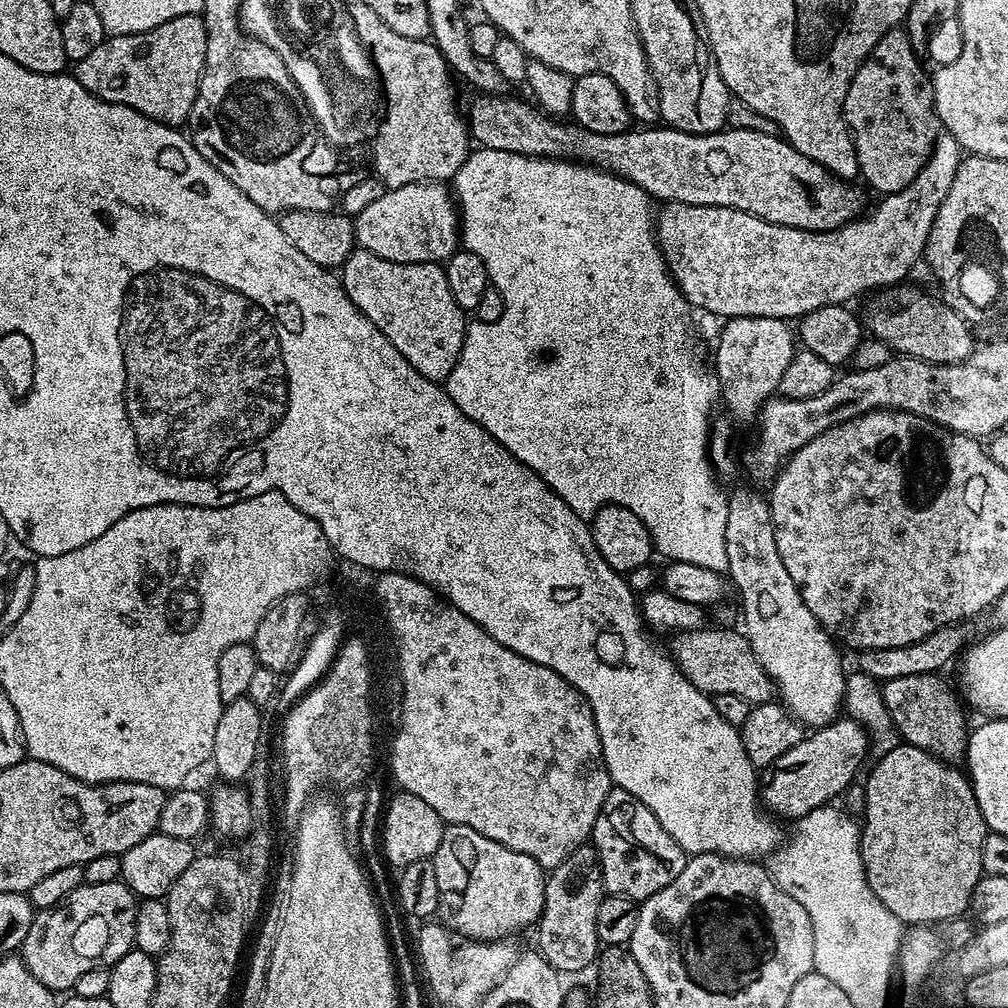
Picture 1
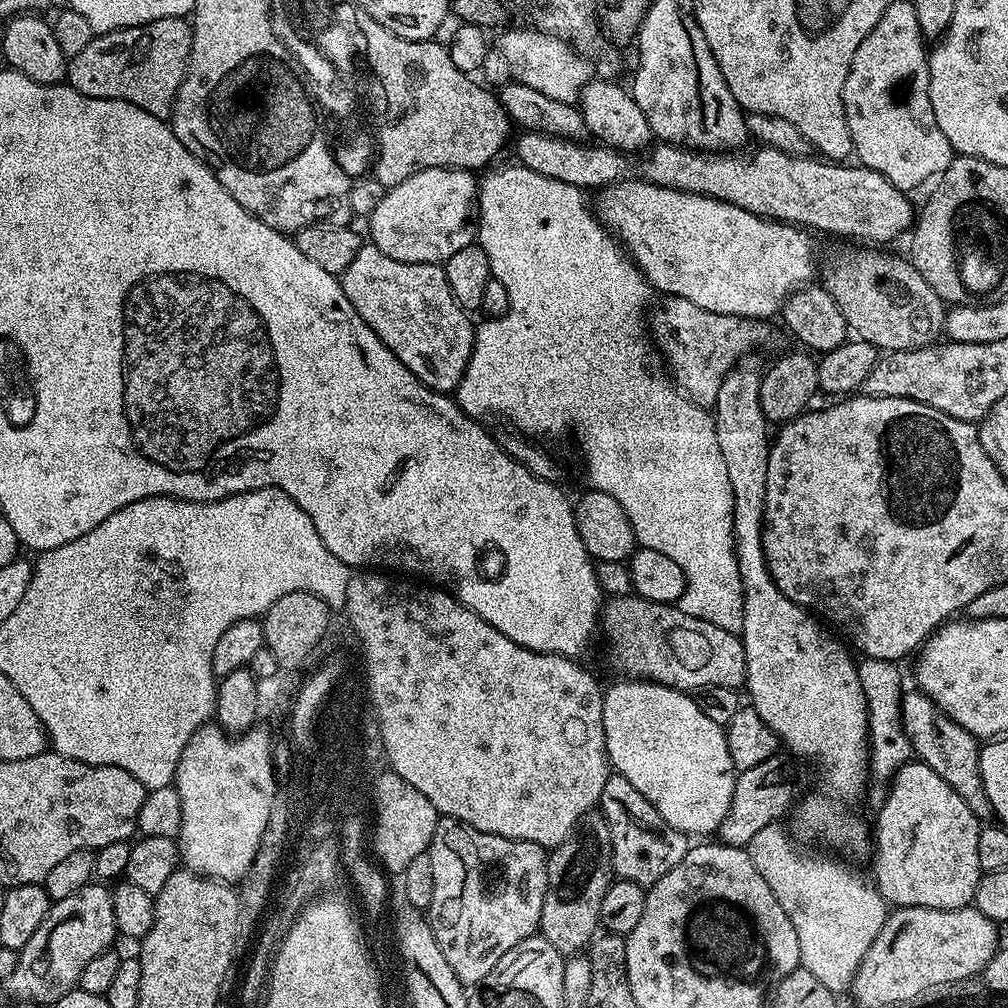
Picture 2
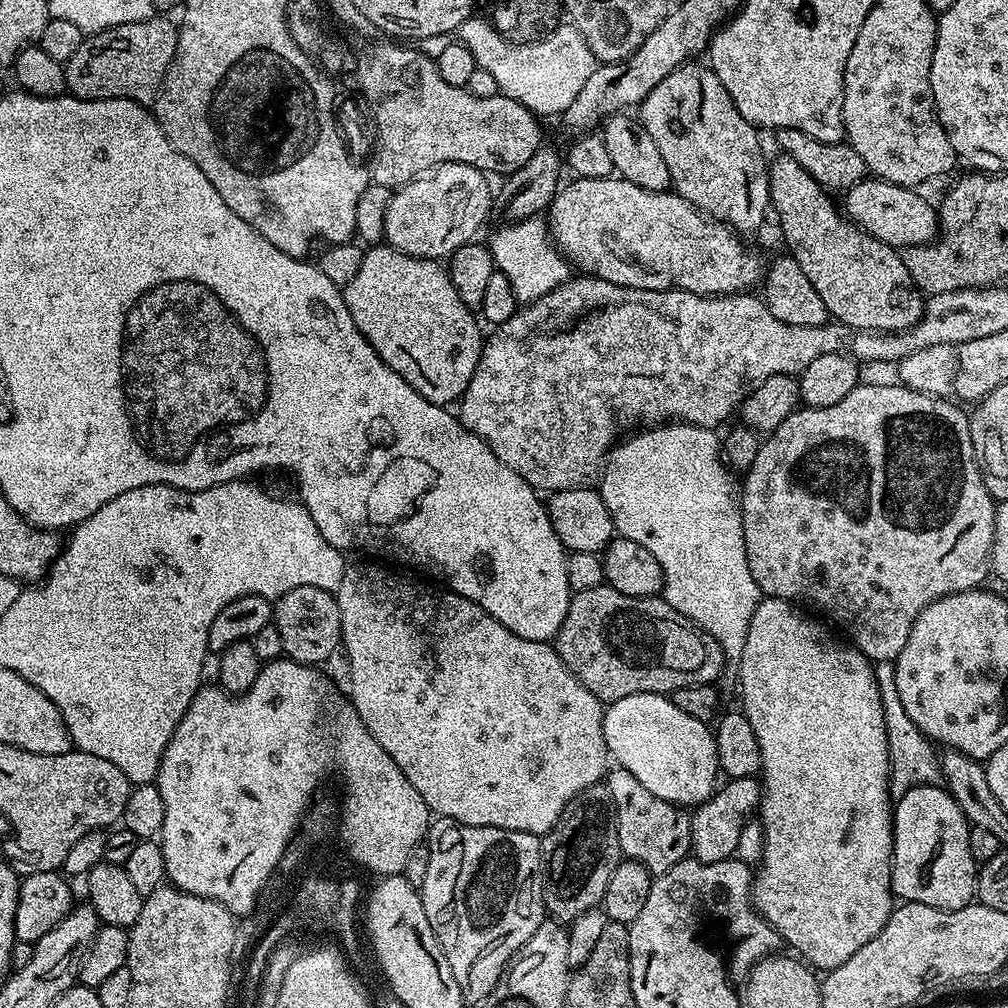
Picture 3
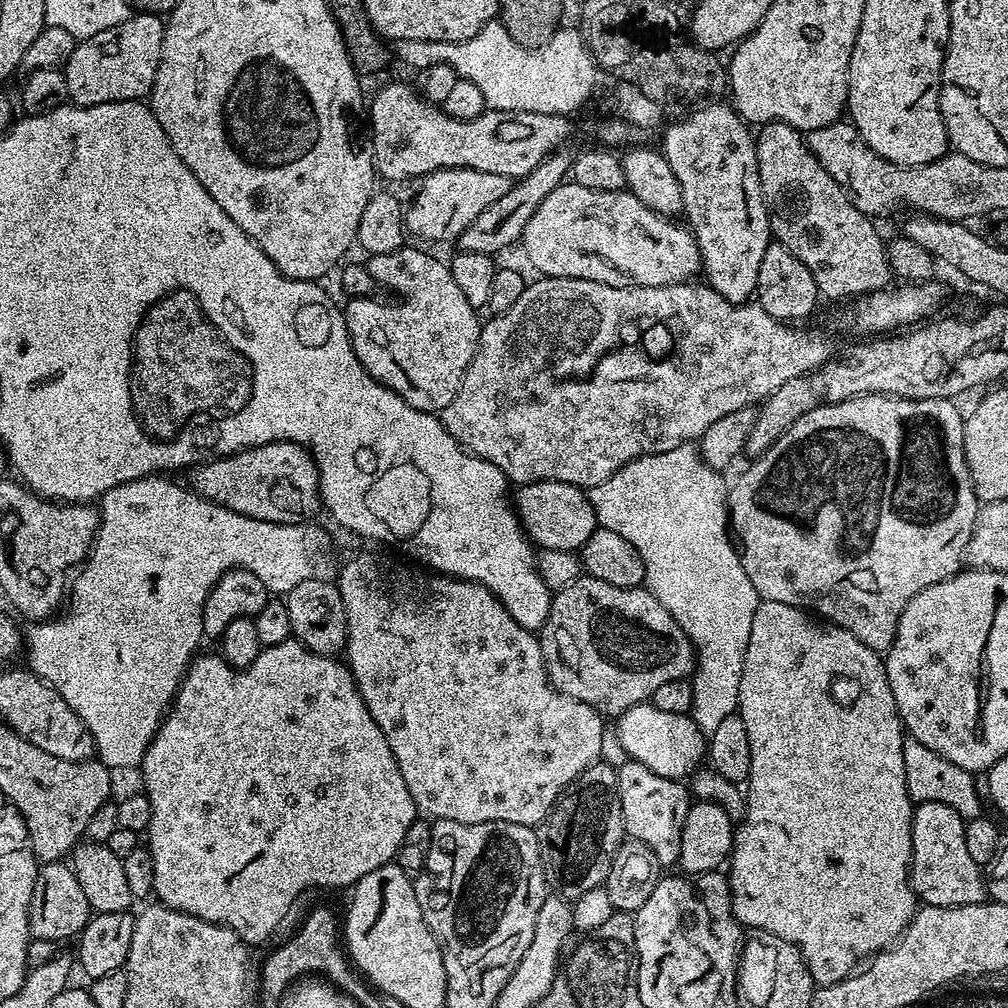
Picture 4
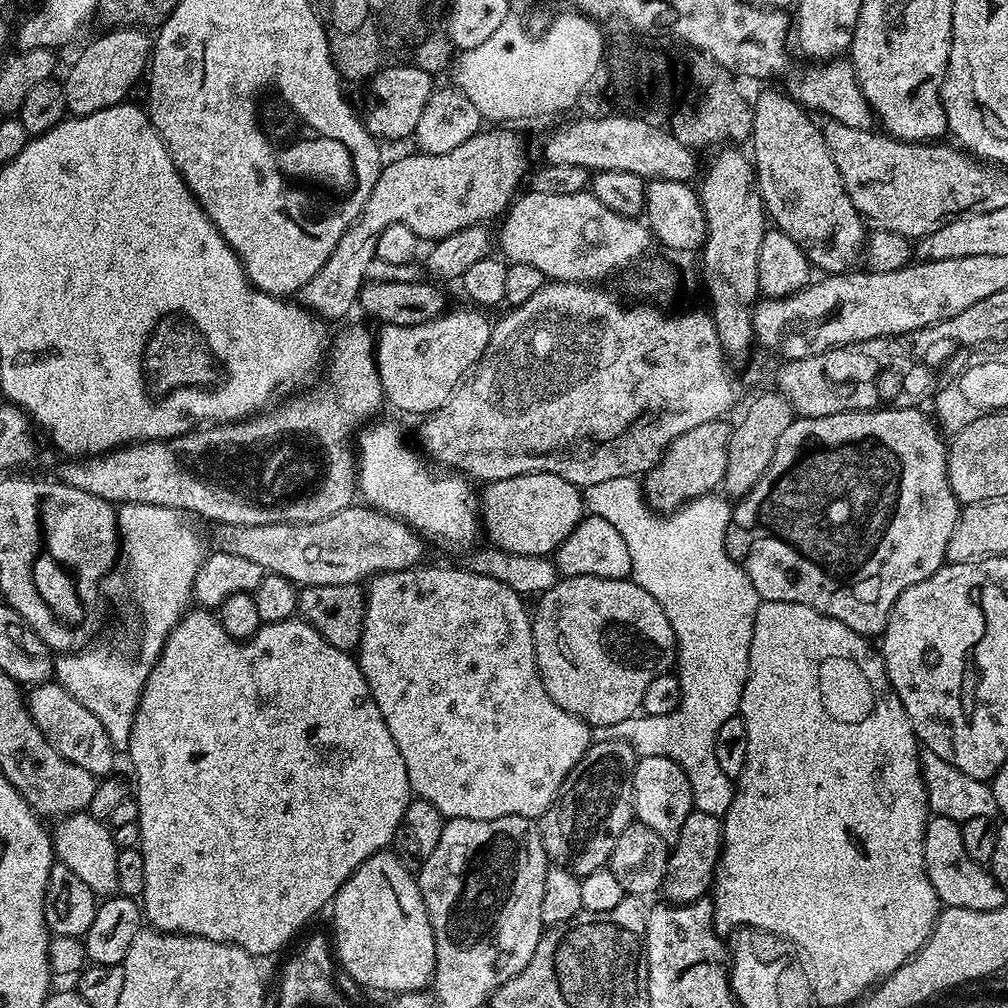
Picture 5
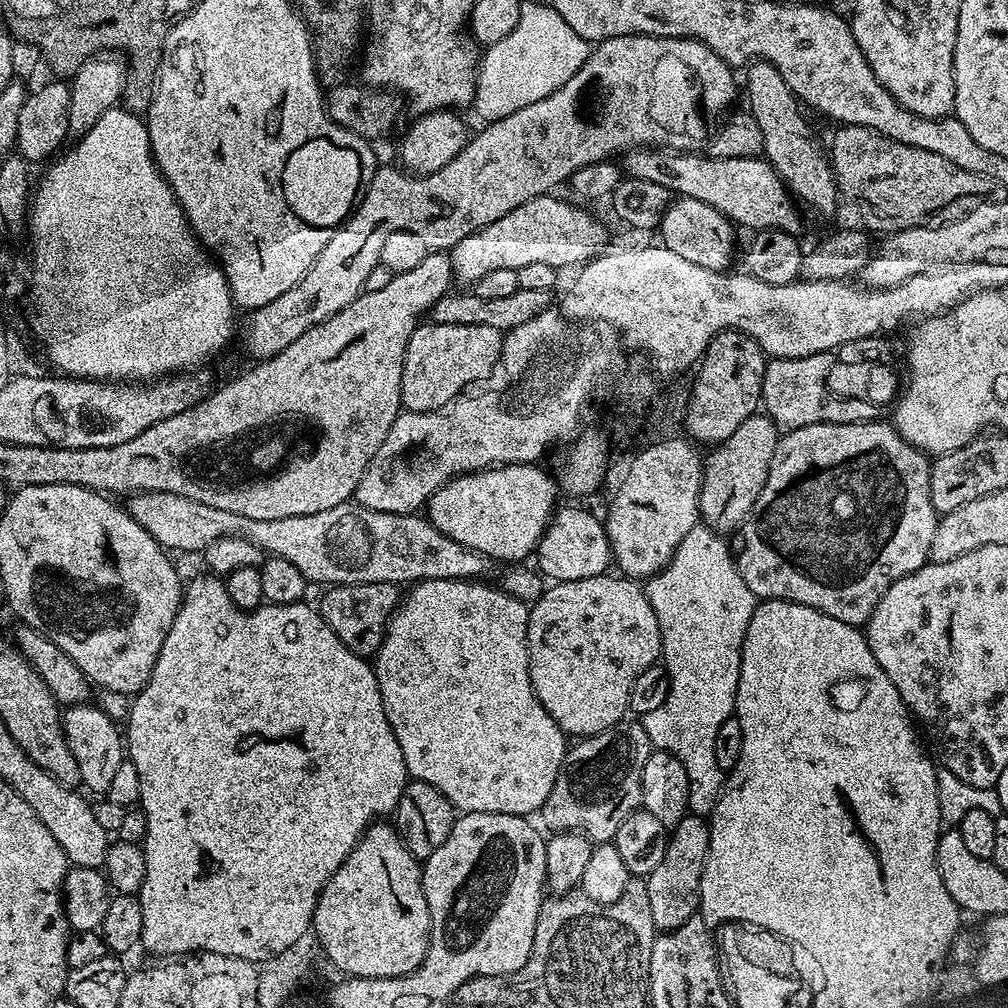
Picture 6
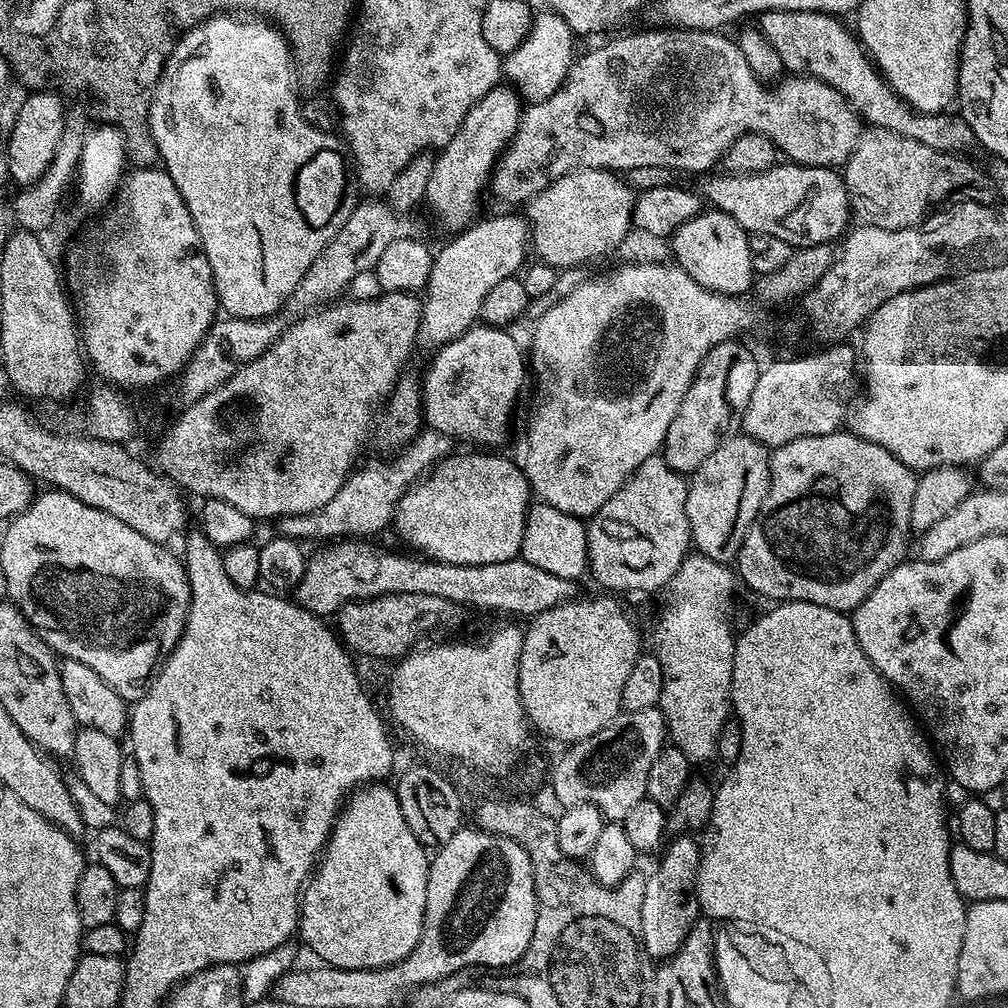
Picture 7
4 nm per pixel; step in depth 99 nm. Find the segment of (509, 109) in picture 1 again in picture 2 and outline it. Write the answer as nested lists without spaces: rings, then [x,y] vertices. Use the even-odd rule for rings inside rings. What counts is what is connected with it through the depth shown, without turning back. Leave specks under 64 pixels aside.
[[[539,130],[521,131],[521,136],[515,137],[516,140],[516,156],[521,160],[523,167],[530,172],[537,172],[546,178],[558,178],[558,182],[566,182],[573,184],[585,190],[599,190],[609,184],[615,184],[627,177],[629,157],[623,152],[619,152],[616,148],[607,146],[595,146],[596,148],[587,148],[587,143],[569,140],[563,136],[554,136]],[[660,142],[647,153],[648,161],[641,166],[639,175],[648,183],[663,188],[712,196],[745,208],[755,216],[804,230],[817,228],[832,236],[869,240],[872,246],[886,246],[890,240],[898,239],[913,227],[914,208],[912,212],[909,197],[874,170],[863,166],[847,168],[847,163],[829,162],[824,158],[812,160],[811,155],[791,156],[763,146],[755,150],[757,152],[749,156],[744,150],[709,154],[679,144]]]

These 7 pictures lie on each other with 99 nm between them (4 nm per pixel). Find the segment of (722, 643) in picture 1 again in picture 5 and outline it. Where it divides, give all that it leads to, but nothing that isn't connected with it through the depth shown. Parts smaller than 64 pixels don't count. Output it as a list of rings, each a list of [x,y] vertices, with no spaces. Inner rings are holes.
[[[566,576],[557,579],[550,590],[541,592],[535,604],[536,613],[530,627],[542,686],[546,686],[546,694],[550,694],[562,710],[585,720],[593,729],[612,730],[617,724],[633,719],[640,712],[646,685],[677,663],[678,638],[672,629],[672,620],[666,618],[666,610],[658,606],[656,597],[631,578]]]

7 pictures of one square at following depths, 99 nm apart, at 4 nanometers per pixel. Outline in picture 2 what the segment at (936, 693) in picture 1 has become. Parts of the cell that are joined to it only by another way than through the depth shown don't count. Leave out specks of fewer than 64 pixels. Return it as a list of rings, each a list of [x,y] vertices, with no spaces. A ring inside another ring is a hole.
[[[919,690],[905,691],[900,705],[902,706],[902,718],[906,738],[910,738],[913,753],[918,757],[919,763],[930,766],[938,778],[950,782],[950,786],[974,810],[974,814],[981,818],[993,815],[992,804],[982,782],[980,773],[981,745],[977,737],[971,736],[958,722],[949,718],[938,705],[931,700],[926,693]]]

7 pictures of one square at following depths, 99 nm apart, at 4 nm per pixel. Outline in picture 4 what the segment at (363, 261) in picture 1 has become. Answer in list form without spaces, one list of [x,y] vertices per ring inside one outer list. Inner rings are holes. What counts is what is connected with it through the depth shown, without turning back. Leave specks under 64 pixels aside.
[[[405,246],[390,254],[368,256],[366,267],[368,273],[376,279],[377,285],[384,287],[385,284],[386,287],[400,292],[401,300],[397,304],[379,304],[376,298],[360,298],[353,303],[356,304],[352,308],[353,314],[360,316],[361,322],[368,324],[372,332],[380,332],[383,328],[390,327],[395,320],[400,324],[408,320],[408,325],[404,328],[404,336],[353,335],[352,349],[358,362],[362,362],[362,366],[379,384],[398,394],[410,406],[423,412],[443,413],[444,408],[450,406],[454,394],[458,394],[460,380],[480,344],[482,320],[476,317],[479,316],[477,309],[472,308],[470,302],[466,302],[465,296],[462,295],[462,290],[458,290],[451,267],[420,248]]]

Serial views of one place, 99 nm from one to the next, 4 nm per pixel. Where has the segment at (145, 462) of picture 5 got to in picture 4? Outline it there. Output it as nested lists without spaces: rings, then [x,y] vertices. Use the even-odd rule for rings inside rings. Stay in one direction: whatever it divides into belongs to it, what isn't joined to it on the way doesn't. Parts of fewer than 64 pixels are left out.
[[[276,440],[273,444],[263,444],[257,448],[248,448],[245,452],[236,452],[232,456],[209,459],[191,469],[191,487],[199,496],[205,496],[210,502],[226,506],[243,516],[258,518],[262,522],[275,524],[302,524],[313,519],[316,511],[321,511],[320,475],[311,452],[302,444],[291,444],[288,440]]]

